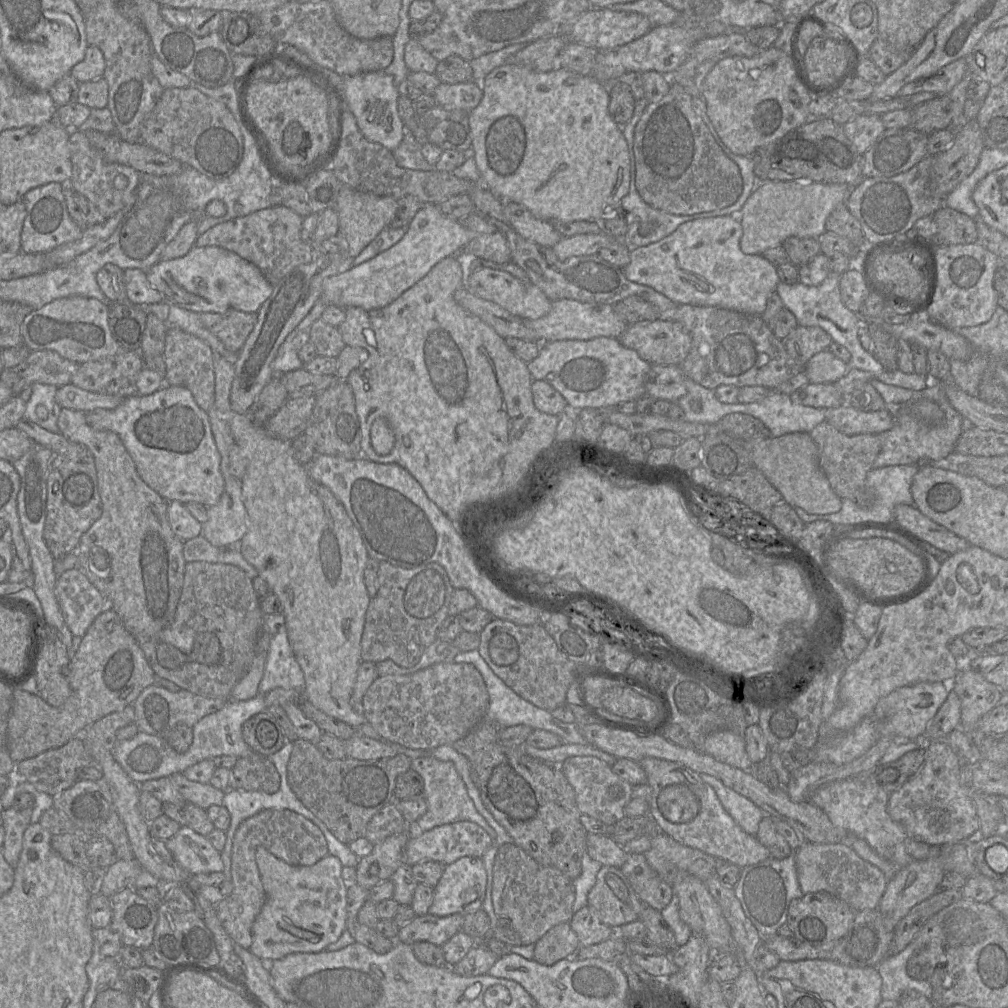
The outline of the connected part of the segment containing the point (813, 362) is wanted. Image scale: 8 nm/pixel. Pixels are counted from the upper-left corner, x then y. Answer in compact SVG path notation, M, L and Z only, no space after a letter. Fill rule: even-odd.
M829 349L814 354L804 366L810 383L835 383L848 372L846 363Z

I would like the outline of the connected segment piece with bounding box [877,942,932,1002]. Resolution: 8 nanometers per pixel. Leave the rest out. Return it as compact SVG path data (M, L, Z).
M913 943L894 955L887 955L877 966L882 978L881 996L883 1000L900 1000L906 990L915 990L931 999L932 987L928 980L911 978L906 971L907 962L913 956Z

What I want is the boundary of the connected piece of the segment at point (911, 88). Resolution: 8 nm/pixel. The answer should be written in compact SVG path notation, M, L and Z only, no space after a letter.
M964 58L955 60L929 77L920 78L904 85L897 96L909 97L920 92L933 92L937 96L946 96L958 84L967 72Z

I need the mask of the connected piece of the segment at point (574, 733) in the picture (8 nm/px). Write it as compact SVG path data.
M478 649L466 652L459 652L455 658L455 663L470 663L481 673L489 694L489 706L484 719L495 722L499 728L508 728L515 725L524 724L532 729L542 729L558 735L563 743L569 744L588 744L581 733L579 725L565 723L555 718L550 711L537 707L533 703L525 700L507 686L489 667L486 661L479 654Z

